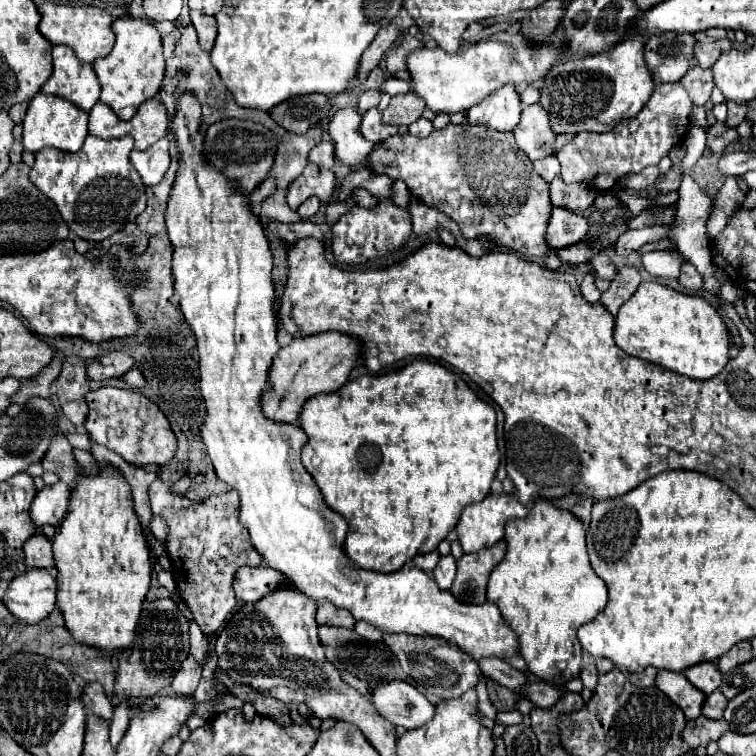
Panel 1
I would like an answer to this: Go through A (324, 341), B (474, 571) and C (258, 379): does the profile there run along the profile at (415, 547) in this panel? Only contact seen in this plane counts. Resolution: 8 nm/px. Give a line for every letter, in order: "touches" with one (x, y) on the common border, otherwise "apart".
A: touches (323, 393)
B: apart
C: touches (339, 513)

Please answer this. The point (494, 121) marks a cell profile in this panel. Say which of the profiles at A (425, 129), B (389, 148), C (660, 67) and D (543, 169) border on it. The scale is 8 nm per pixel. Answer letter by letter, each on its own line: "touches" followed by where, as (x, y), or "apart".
A: apart
B: touches (488, 128)
C: apart
D: apart

